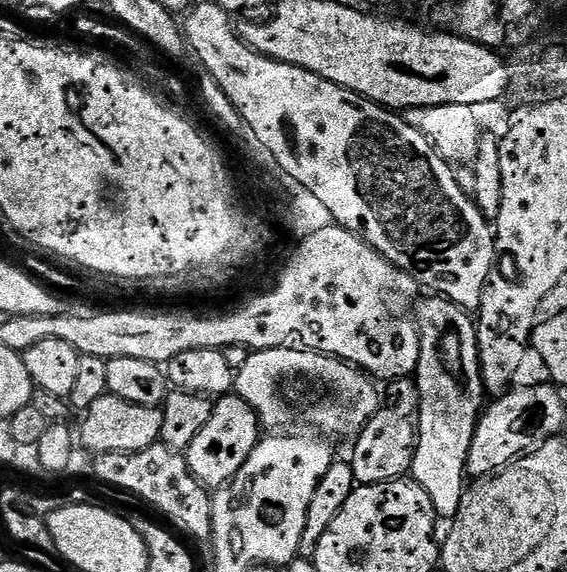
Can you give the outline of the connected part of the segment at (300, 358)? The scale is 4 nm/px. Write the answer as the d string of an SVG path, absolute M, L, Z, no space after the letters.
M282 346L276 350L256 350L246 355L240 366L234 371L234 393L238 394L249 408L259 417L260 427L271 432L283 432L286 426L304 426L307 432L323 432L340 434L348 440L354 439L367 427L367 421L381 409L381 390L371 375L363 373L350 362L343 362L328 354L314 350Z

